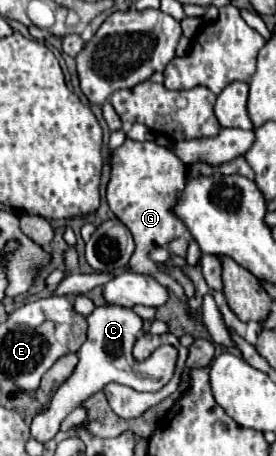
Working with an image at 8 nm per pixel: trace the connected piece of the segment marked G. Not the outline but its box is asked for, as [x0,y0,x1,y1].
[106,137,186,303]

